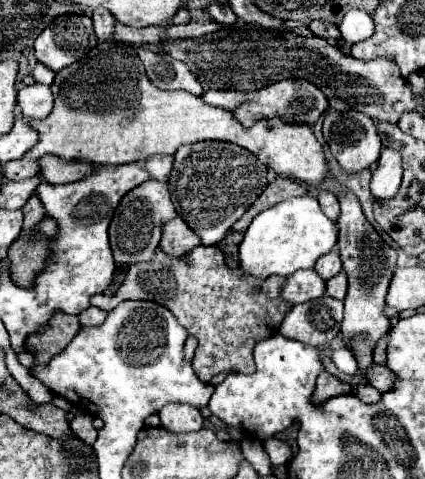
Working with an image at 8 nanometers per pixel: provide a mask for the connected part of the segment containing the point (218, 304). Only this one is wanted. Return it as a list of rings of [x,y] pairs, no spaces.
[[[174,217],[162,227],[160,249],[156,249],[154,257],[150,261],[132,265],[124,283],[114,295],[100,293],[94,295],[90,303],[104,311],[114,309],[126,299],[150,299],[168,307],[178,317],[178,323],[198,339],[192,367],[202,383],[210,383],[210,379],[222,371],[254,373],[254,345],[246,343],[260,341],[262,337],[270,337],[278,331],[284,313],[290,309],[288,303],[280,301],[284,277],[258,279],[240,267],[230,269],[218,247],[198,245],[200,239],[196,233],[192,233],[192,229],[188,229],[180,217]]]

